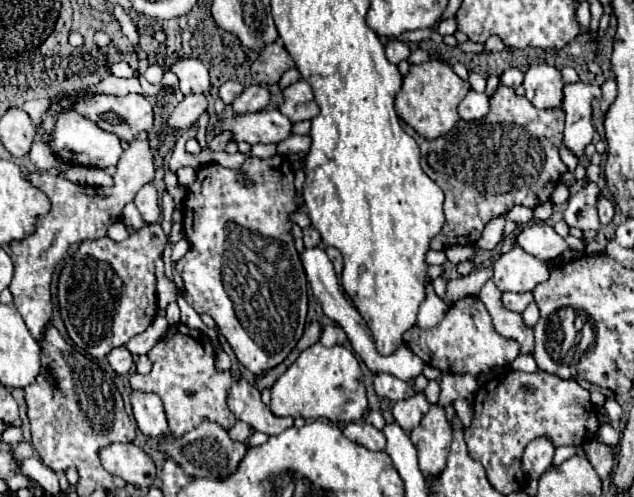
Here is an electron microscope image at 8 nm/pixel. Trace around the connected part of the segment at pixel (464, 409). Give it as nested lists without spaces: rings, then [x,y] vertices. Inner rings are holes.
[[[457,399],[457,401],[453,401],[453,407],[455,407],[455,411],[457,411],[457,415],[459,415],[461,423],[463,423],[463,427],[467,429],[469,423],[471,423],[471,419],[473,419],[473,407],[471,407],[471,403],[467,399]]]

